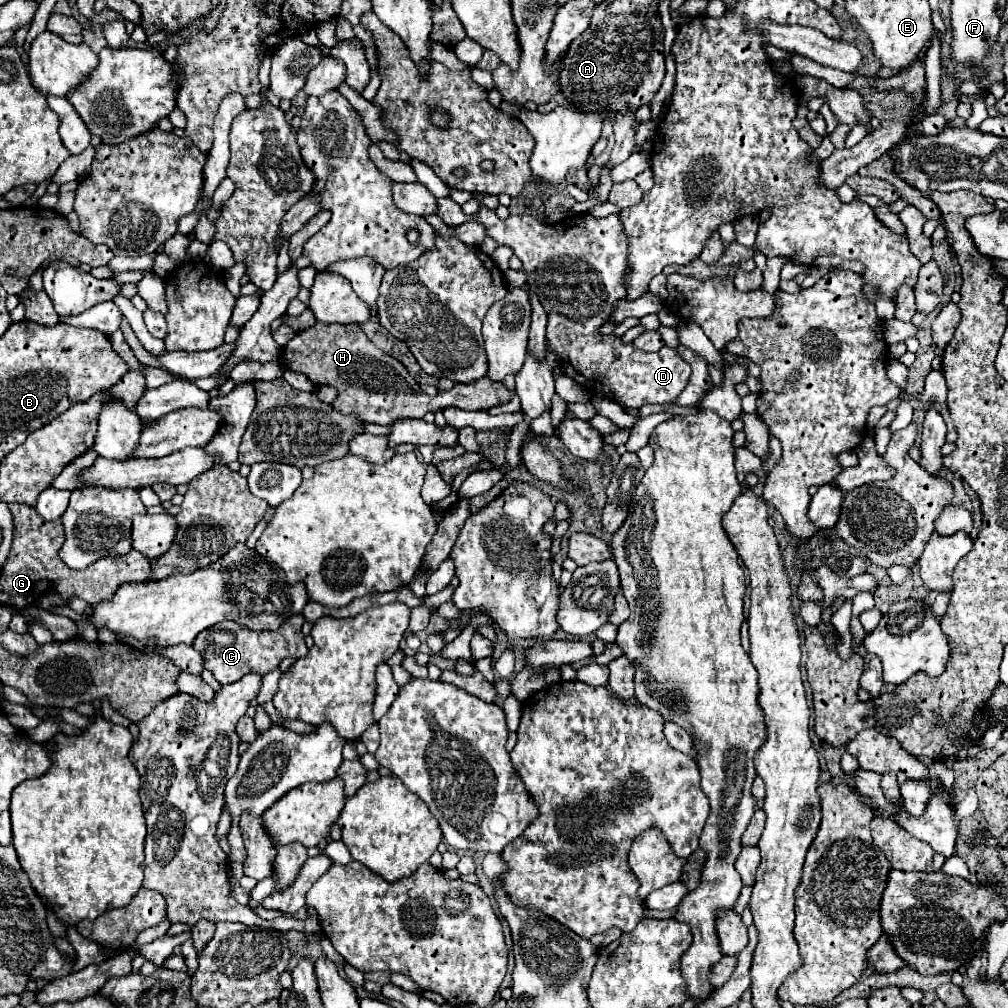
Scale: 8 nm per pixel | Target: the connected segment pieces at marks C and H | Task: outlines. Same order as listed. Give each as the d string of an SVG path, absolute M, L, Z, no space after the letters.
M301 613L293 615L277 631L251 631L251 629L245 629L243 625L237 625L235 629L209 627L205 629L205 633L197 635L197 641L193 641L193 647L201 653L203 667L209 669L219 683L235 683L247 673L265 675L277 669L279 661L287 657L293 657L293 659L305 657L307 645L301 633L303 621L305 617Z
M315 323L313 327L299 331L283 349L283 363L287 369L297 371L307 375L313 385L329 385L333 389L337 389L337 399L331 403L333 409L337 409L343 415L353 415L365 423L379 423L379 425L389 425L395 419L421 419L427 411L441 411L445 407L459 407L459 409L467 409L467 411L479 411L479 409L491 409L495 405L507 403L509 401L509 391L503 387L503 383L491 381L487 377L483 377L481 381L473 381L471 385L453 385L453 389L449 391L439 391L439 395L429 397L421 391L419 383L409 375L409 371L391 355L383 353L379 347L375 347L365 333L361 331L359 325L351 323L351 325L323 325L323 323Z

